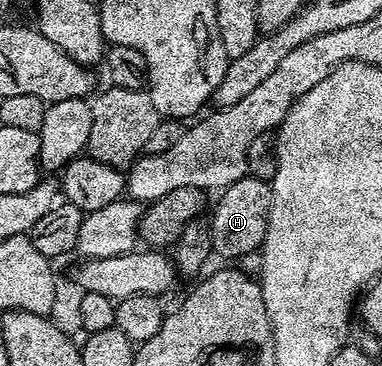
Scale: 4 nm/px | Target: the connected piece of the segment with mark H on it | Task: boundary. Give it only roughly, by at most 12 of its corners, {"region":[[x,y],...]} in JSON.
{"region":[[249,176],[219,191],[210,217],[217,259],[266,240],[271,185]]}

